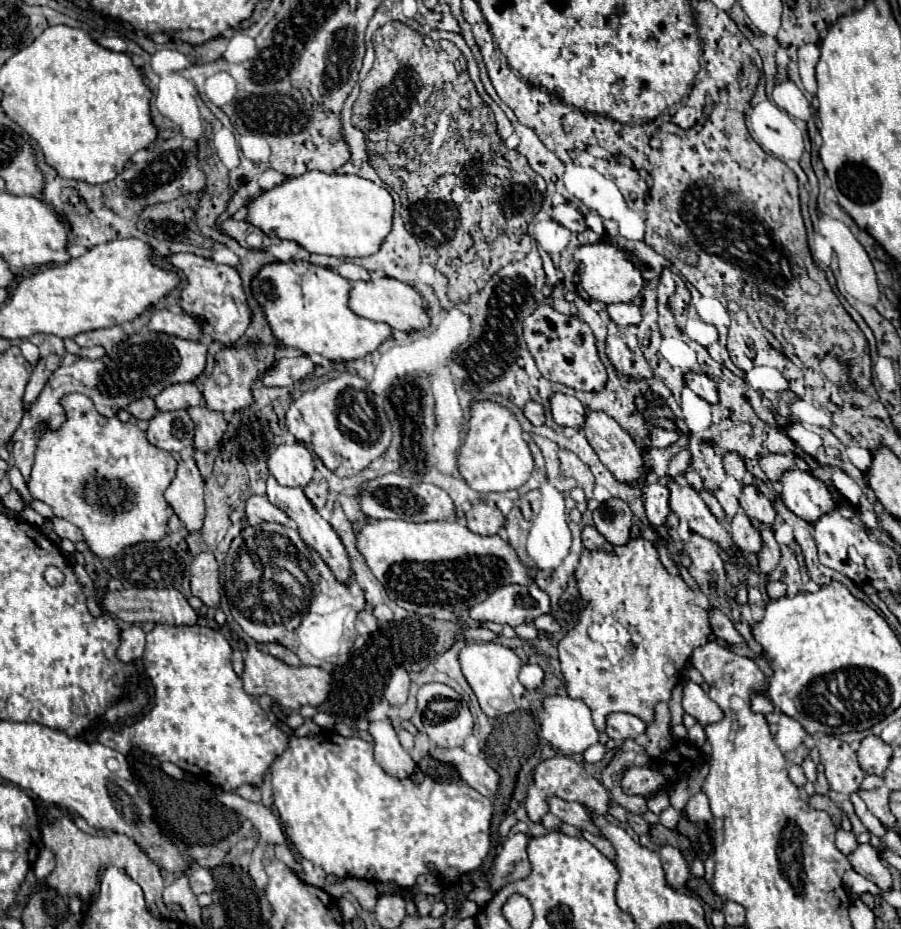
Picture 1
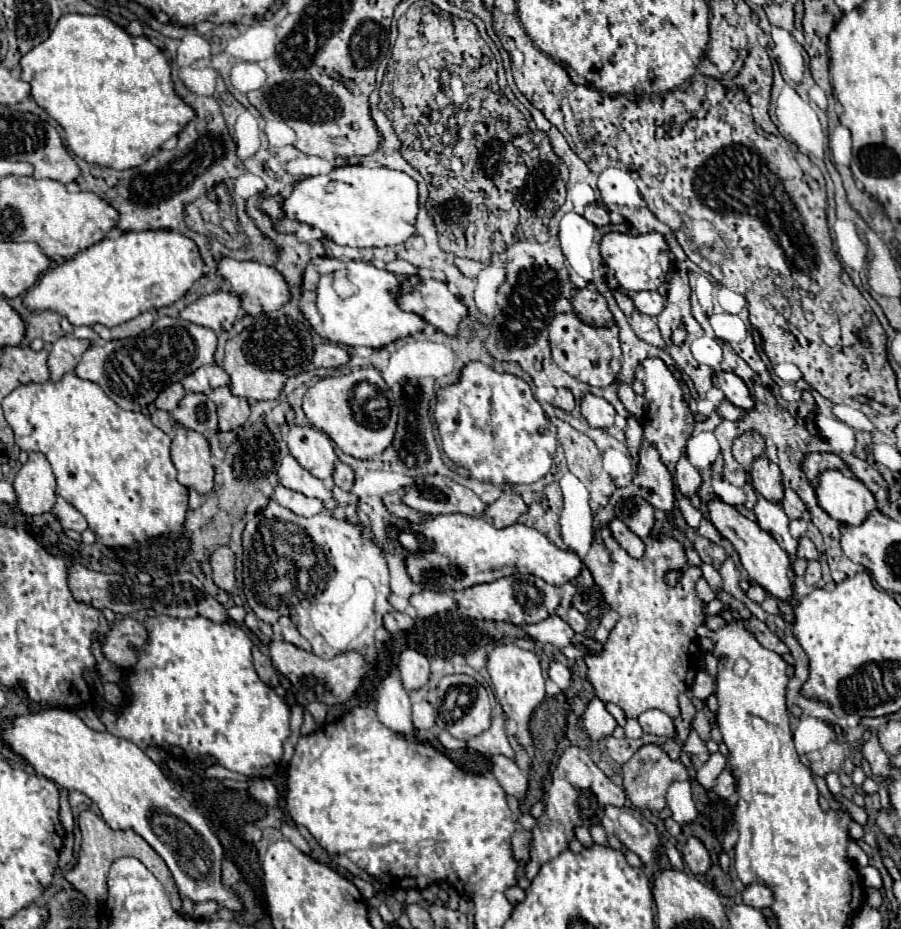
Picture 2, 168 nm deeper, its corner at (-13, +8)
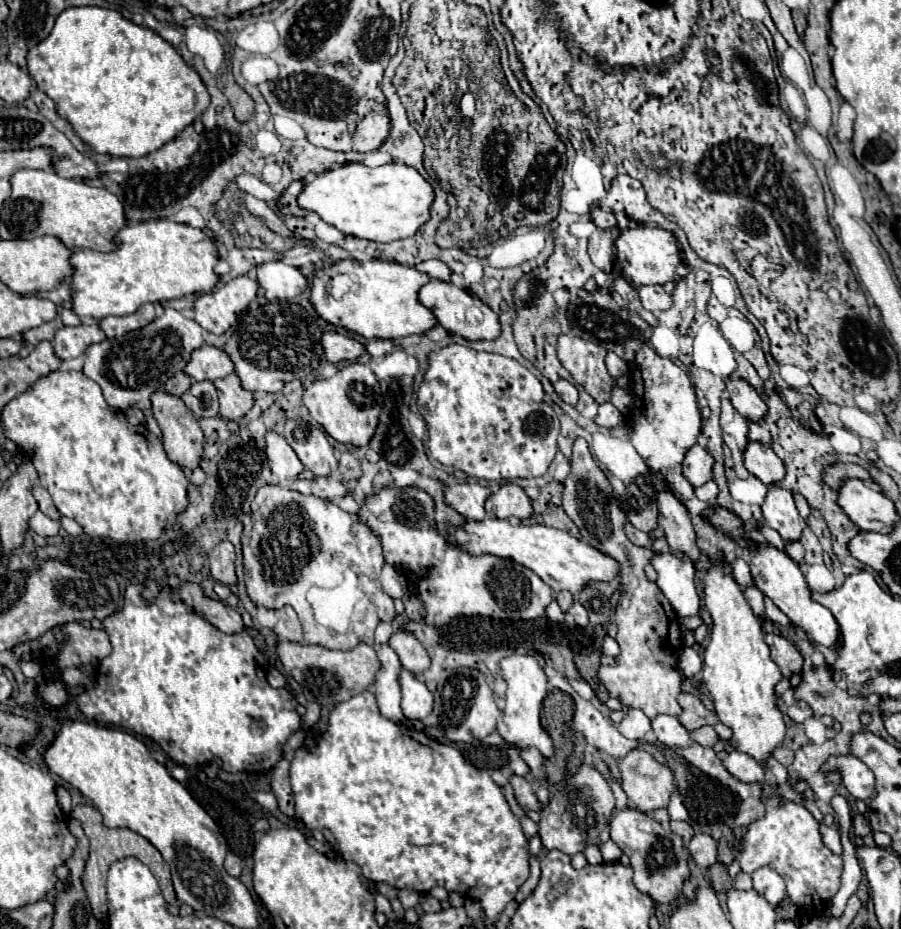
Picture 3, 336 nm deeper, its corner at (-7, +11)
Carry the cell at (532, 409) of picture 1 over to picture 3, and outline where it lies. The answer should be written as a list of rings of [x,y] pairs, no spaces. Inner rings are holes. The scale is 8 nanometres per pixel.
[[[558,380],[558,382],[554,384],[554,390],[556,390],[556,394],[558,394],[566,404],[576,406],[576,402],[578,402],[578,390],[576,390],[568,380]]]

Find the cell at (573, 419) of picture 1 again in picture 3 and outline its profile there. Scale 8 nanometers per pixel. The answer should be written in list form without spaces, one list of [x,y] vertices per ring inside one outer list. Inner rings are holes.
[[[604,402],[604,404],[598,406],[598,414],[596,414],[594,422],[598,426],[604,426],[604,428],[614,428],[614,426],[618,426],[622,422],[622,414],[614,408],[614,404]]]

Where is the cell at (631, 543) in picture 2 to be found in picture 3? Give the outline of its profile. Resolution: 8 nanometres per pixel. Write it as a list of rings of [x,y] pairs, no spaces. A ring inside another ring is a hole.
[[[626,522],[624,524],[624,530],[626,530],[626,536],[628,536],[628,540],[634,544],[634,546],[652,546],[652,540],[650,540],[650,536],[646,534],[646,532],[640,532],[640,530],[636,530],[630,522]]]

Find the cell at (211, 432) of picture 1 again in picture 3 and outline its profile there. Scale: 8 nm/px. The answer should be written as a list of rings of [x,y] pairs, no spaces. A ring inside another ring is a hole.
[[[236,374],[216,380],[214,386],[216,386],[218,398],[220,398],[220,418],[240,420],[254,406],[252,394],[248,390],[240,388],[240,380]]]

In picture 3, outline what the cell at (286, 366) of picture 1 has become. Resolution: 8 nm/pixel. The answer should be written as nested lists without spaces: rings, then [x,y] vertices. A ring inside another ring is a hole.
[[[326,332],[322,336],[322,348],[324,358],[328,362],[340,362],[340,360],[354,362],[364,354],[364,344],[344,332]]]

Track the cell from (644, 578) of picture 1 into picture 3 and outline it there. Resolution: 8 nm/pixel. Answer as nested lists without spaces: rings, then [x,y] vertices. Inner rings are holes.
[[[586,440],[574,442],[572,452],[572,472],[568,480],[564,480],[564,498],[562,506],[572,522],[578,526],[582,540],[586,540],[592,548],[602,554],[614,558],[620,564],[620,600],[616,606],[616,642],[620,646],[620,654],[616,656],[614,666],[600,666],[598,680],[608,690],[610,696],[618,698],[626,708],[640,708],[648,718],[658,714],[680,714],[680,704],[676,696],[682,690],[684,674],[678,668],[678,658],[684,648],[680,622],[668,598],[660,592],[656,582],[650,582],[644,574],[644,566],[650,564],[654,550],[634,546],[620,528],[620,508],[612,502],[612,486],[606,474],[594,462]]]

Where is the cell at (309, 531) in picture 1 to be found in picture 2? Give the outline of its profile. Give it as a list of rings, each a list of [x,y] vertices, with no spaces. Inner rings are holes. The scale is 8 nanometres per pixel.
[[[286,455],[278,467],[278,481],[288,487],[288,489],[294,489],[298,493],[304,493],[306,497],[318,497],[326,503],[328,509],[334,509],[336,507],[336,501],[330,493],[330,489],[326,487],[324,481],[316,479],[314,475],[310,475],[304,467],[300,467],[300,463],[292,457],[292,455]]]

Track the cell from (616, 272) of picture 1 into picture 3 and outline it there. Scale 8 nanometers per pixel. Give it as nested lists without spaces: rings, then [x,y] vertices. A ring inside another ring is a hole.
[[[638,226],[636,230],[622,230],[620,236],[614,240],[616,260],[622,266],[624,278],[632,284],[666,284],[674,278],[674,270],[680,264],[678,242],[672,232],[656,228],[656,226]]]

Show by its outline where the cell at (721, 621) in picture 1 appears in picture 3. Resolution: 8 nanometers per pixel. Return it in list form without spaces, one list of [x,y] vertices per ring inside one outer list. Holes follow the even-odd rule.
[[[768,632],[764,636],[766,644],[770,646],[770,652],[772,652],[772,660],[782,668],[784,676],[790,678],[792,672],[800,672],[800,652],[796,650],[794,644],[790,644],[784,636],[780,634],[774,634],[774,632]]]

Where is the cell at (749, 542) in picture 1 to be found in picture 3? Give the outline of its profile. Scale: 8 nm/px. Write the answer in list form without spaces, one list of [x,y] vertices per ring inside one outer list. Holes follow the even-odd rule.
[[[770,486],[764,504],[760,506],[764,514],[766,526],[776,530],[786,544],[800,540],[800,528],[804,530],[806,522],[802,520],[800,526],[800,516],[792,500],[792,492],[782,490],[778,486]]]

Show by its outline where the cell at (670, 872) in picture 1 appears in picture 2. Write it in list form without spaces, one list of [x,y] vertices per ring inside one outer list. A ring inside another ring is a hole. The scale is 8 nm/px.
[[[688,837],[684,849],[682,849],[682,857],[684,857],[684,863],[688,865],[688,869],[694,873],[694,875],[702,875],[708,871],[710,867],[710,853],[706,851],[704,843],[696,837]]]

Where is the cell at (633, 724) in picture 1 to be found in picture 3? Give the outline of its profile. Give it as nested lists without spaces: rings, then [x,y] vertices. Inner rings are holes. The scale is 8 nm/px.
[[[660,714],[652,720],[652,730],[658,738],[658,742],[674,748],[674,746],[690,746],[692,738],[690,734],[684,730],[684,726],[678,722],[678,718],[674,716],[666,716]]]

